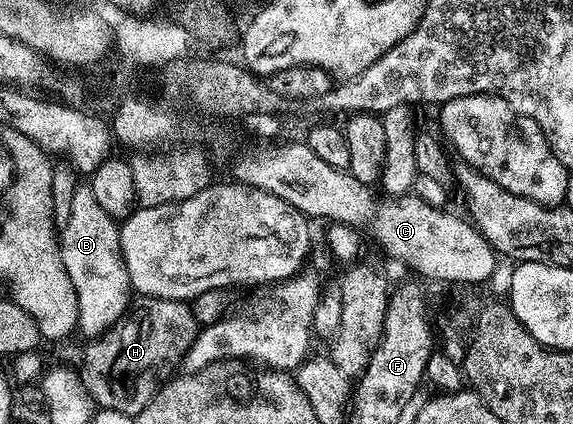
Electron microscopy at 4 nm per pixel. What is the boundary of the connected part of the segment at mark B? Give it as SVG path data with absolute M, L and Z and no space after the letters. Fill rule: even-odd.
M91 184L78 186L66 203L66 209L70 219L58 233L62 263L78 295L79 332L84 332L85 338L96 339L107 333L128 312L134 290L124 254L120 251L118 222L102 211L98 199L94 199Z

